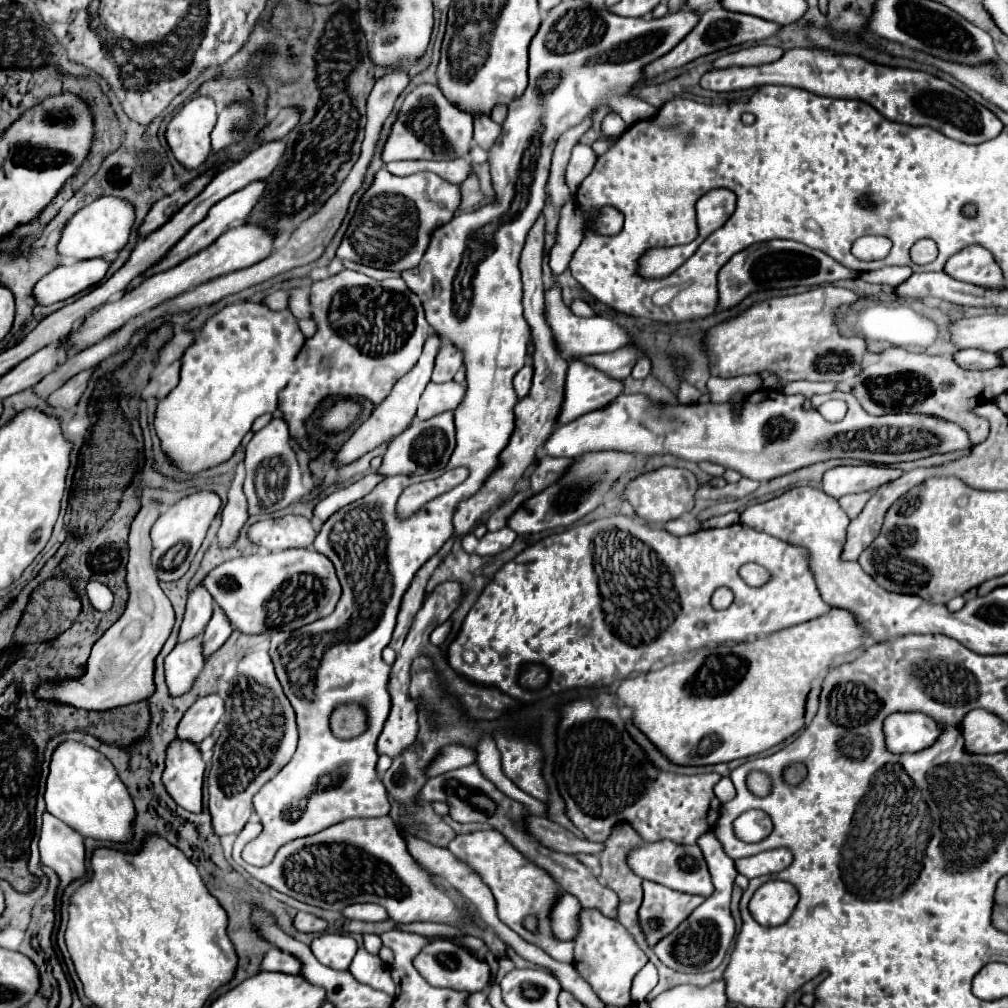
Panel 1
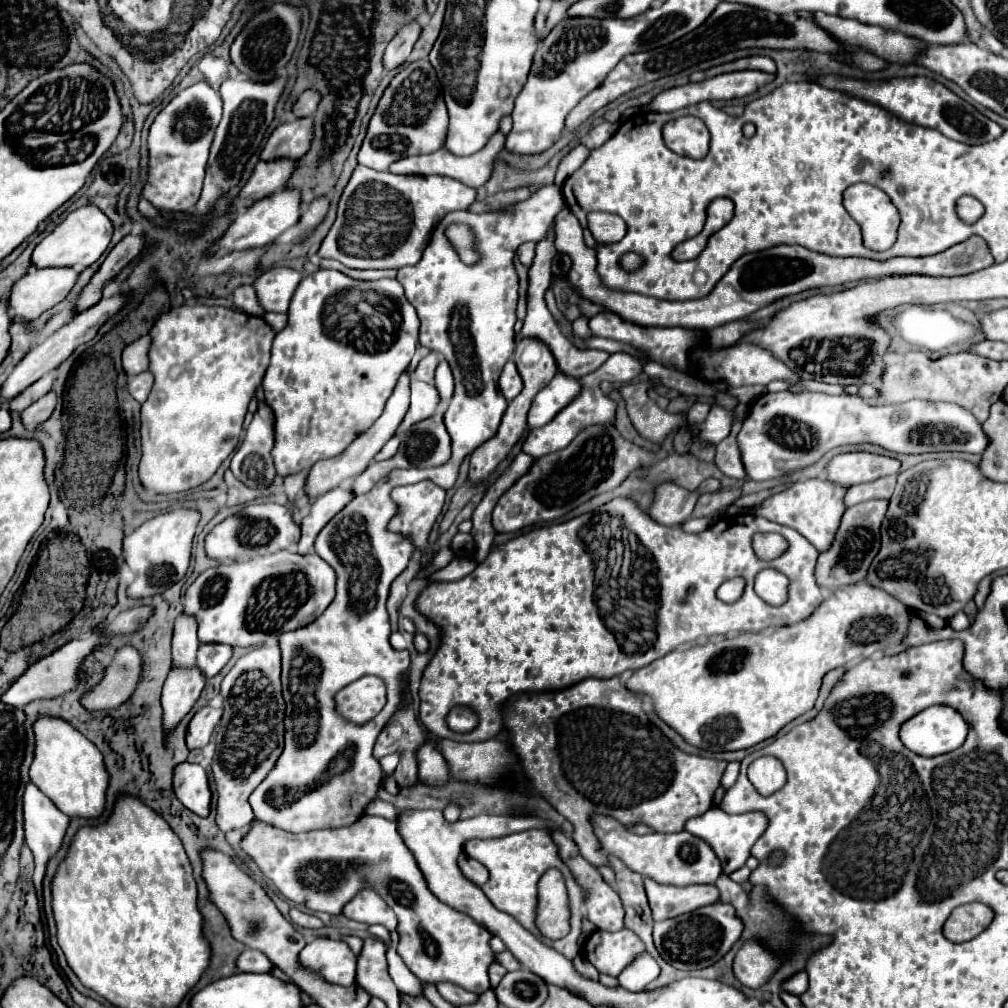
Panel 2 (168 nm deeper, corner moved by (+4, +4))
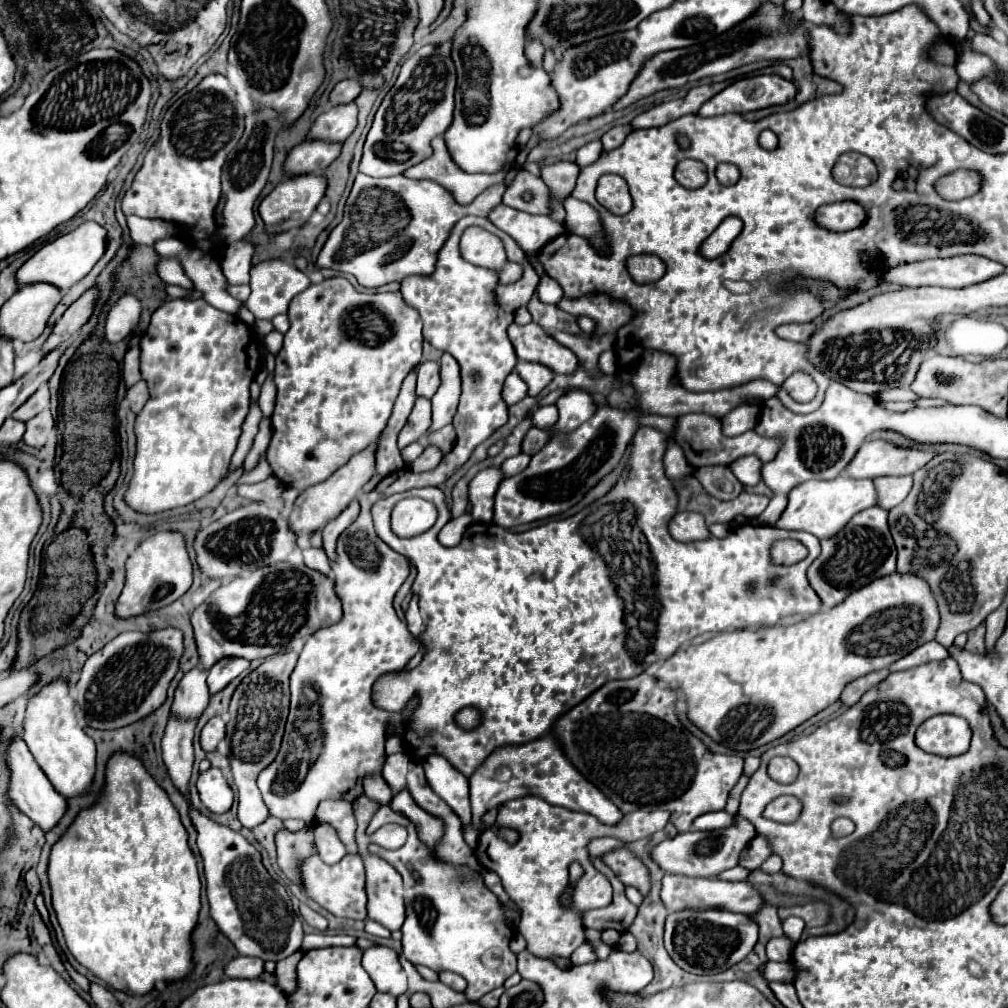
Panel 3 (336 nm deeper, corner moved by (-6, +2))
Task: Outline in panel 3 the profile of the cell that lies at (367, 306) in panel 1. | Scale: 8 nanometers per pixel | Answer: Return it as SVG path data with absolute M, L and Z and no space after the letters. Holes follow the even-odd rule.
M345 277L325 279L299 293L289 305L289 321L291 329L285 333L285 343L277 353L275 365L277 405L271 417L273 439L267 449L267 459L275 477L287 487L303 491L325 481L343 467L351 455L363 451L381 435L403 379L421 363L423 321L413 307L403 303L401 291L359 293ZM383 319L389 323L387 329L383 329Z

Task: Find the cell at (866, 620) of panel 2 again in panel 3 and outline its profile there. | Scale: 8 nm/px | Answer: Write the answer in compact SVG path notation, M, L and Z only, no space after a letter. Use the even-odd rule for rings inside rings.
M893 573L871 581L859 591L853 591L837 607L819 611L807 621L799 621L789 627L777 625L765 631L721 633L721 637L713 637L701 645L691 645L685 651L681 649L663 661L655 673L655 679L667 687L677 687L683 691L687 701L687 717L705 735L733 751L751 751L783 737L787 731L835 703L851 679L883 669L915 647L933 641L937 627L939 611L927 583L909 573ZM869 617L871 629L867 627L863 631L861 627Z

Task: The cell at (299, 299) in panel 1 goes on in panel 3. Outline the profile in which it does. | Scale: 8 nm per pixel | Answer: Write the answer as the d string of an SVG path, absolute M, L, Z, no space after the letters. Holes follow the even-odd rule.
M273 259L251 267L249 285L251 295L245 307L255 315L255 319L273 319L275 315L287 313L291 299L305 291L311 281L295 265Z

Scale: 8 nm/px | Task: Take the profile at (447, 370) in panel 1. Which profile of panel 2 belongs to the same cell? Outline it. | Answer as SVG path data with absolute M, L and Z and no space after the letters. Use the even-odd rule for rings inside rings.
M429 353L427 357L423 357L417 365L417 369L413 371L413 377L417 377L419 381L425 381L425 383L433 383L433 375L435 375L435 367L437 367L437 355L435 353Z

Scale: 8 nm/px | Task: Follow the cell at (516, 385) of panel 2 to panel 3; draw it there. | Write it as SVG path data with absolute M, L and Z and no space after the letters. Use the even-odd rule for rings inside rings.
M513 371L513 373L505 379L503 399L505 399L507 405L515 405L515 403L519 403L523 397L527 397L527 385L525 385L525 381Z

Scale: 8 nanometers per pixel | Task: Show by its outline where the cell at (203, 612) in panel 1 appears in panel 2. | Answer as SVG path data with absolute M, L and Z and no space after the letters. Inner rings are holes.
M179 617L173 633L173 667L191 669L197 665L195 655L199 649L197 623L193 617Z

